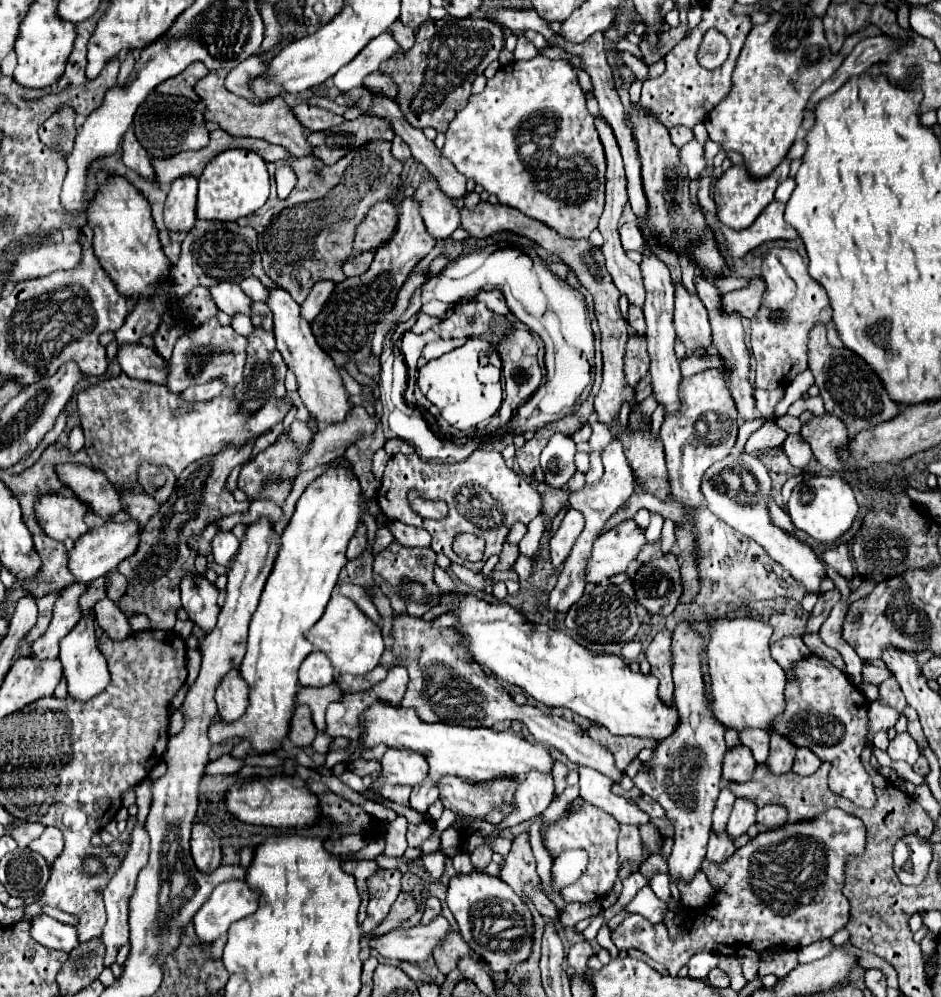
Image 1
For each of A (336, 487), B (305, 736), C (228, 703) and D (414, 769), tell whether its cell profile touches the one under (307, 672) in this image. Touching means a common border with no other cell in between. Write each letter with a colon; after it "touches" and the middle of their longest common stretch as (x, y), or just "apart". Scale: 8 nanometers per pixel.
A: touches (301, 664)
B: apart
C: apart
D: apart

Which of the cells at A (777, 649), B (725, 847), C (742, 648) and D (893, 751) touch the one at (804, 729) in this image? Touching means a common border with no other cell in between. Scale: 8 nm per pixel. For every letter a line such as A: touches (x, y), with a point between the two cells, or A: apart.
A: touches (794, 669)
B: apart
C: touches (785, 706)
D: apart

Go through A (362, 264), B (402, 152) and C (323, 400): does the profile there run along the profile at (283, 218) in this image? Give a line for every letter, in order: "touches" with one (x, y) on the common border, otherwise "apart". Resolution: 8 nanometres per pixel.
A: touches (342, 266)
B: touches (393, 154)
C: touches (289, 294)

